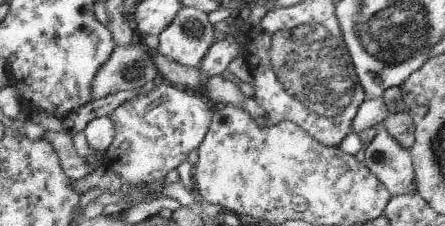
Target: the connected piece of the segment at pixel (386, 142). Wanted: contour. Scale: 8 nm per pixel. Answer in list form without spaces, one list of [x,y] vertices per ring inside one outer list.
[[[386,129],[379,131],[364,151],[364,163],[391,192],[391,196],[417,191],[411,150],[401,146]]]

